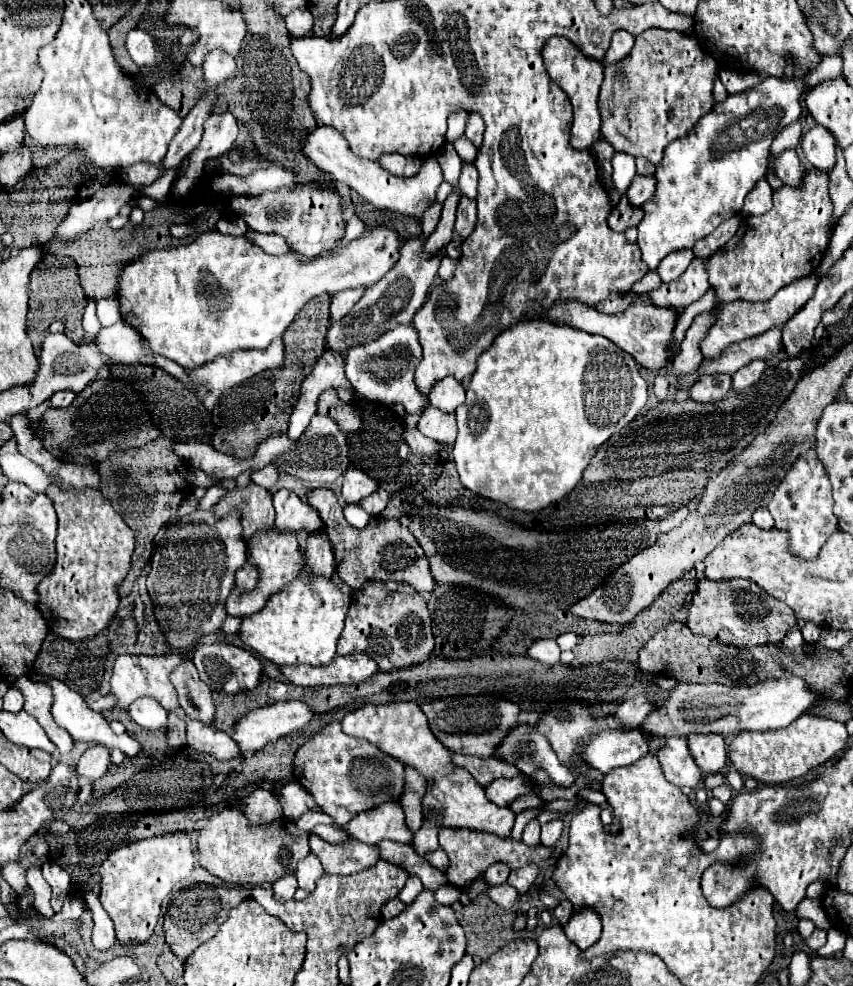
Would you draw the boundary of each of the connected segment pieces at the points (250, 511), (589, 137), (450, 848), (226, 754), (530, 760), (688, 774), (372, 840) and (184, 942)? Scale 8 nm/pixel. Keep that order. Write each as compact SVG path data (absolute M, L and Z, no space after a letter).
M252 482L246 488L232 488L224 496L224 500L214 506L214 512L218 516L224 516L232 508L242 510L242 524L244 524L246 542L262 526L272 526L274 524L272 494L266 488L260 488L260 486L252 484Z
M550 38L544 46L544 64L550 78L568 94L574 106L574 124L570 130L570 144L576 150L584 150L592 146L600 138L600 112L598 112L598 92L602 84L602 64L598 60L586 58L570 40Z
M452 828L440 830L440 846L444 848L444 852L450 858L446 878L452 886L456 886L460 890L466 888L470 882L474 882L476 878L480 878L488 866L492 866L496 862L506 864L510 870L518 870L526 864L536 864L536 862L548 860L552 854L550 848L548 848L548 852L540 852L540 846L526 846L524 842L502 840L494 834L482 834L482 832L472 832L472 830L452 830Z
M188 720L188 746L196 752L210 754L220 762L228 762L240 756L238 746L226 732L220 732L196 720Z
M518 724L512 728L510 736L502 740L494 756L508 764L514 764L526 776L532 776L538 768L544 768L550 780L562 788L570 788L576 782L572 772L560 764L548 738L536 732L534 726L528 730L528 724Z
M686 736L666 738L666 744L656 752L656 758L668 782L680 788L696 788L702 780L702 770L694 764L686 740Z
M386 802L370 812L362 812L352 818L346 828L352 838L364 844L378 844L380 840L412 842L414 834L404 824L404 812L398 802Z
M196 884L182 888L178 892L172 892L168 896L168 904L164 908L164 934L166 944L170 950L186 960L202 942L216 936L218 928L228 918L228 912L236 908L242 900L250 898L250 890L246 886L234 886L234 888L220 888L220 886L208 886L208 884Z

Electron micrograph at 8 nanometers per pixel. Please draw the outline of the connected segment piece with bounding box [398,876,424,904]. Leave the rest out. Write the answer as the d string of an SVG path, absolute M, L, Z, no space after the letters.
M410 876L398 898L400 898L404 904L412 904L414 898L422 892L422 888L424 888L424 886L422 886L422 882L418 880L418 876Z

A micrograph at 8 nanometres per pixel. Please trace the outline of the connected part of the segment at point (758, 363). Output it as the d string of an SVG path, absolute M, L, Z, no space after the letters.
M752 360L744 368L740 368L736 374L732 374L732 388L734 390L744 390L744 388L752 386L754 382L758 382L758 378L764 372L764 366L766 366L764 360Z

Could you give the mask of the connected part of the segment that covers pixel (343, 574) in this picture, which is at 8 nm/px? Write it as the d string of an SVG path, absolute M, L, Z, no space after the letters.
M326 488L310 492L310 506L318 510L322 522L326 524L326 534L334 548L336 572L346 586L358 590L366 580L396 580L414 586L420 594L430 594L434 590L434 578L430 574L424 550L402 522L372 516L366 528L356 530L344 520L342 506L338 504L334 492Z

